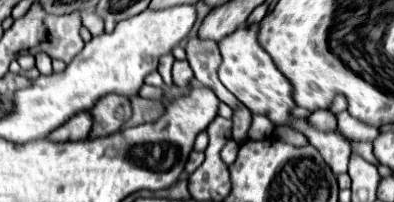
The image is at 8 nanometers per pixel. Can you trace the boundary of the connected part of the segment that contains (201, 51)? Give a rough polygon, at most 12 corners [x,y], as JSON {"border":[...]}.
{"border":[[190,37],[188,63],[202,85],[220,101],[238,107],[238,99],[218,79],[218,43]]}

